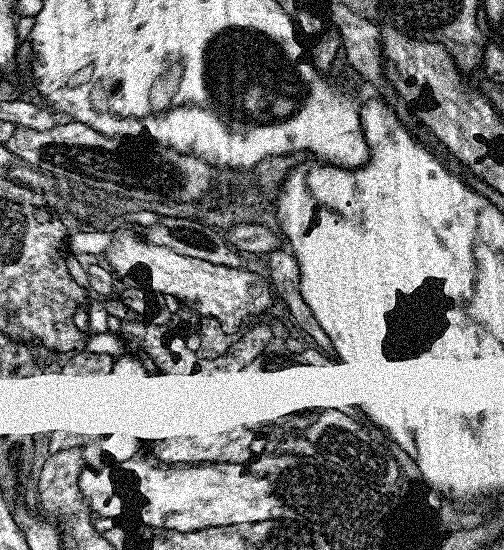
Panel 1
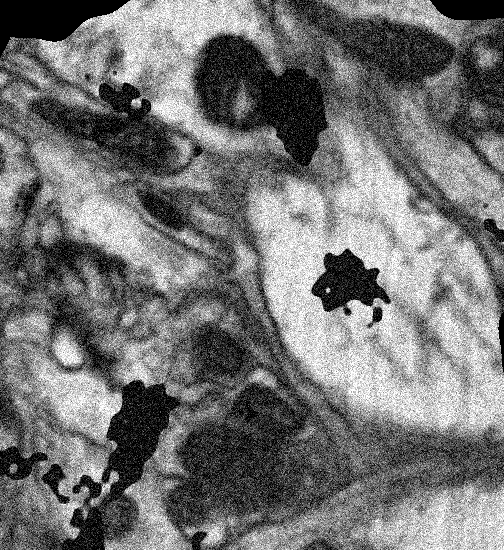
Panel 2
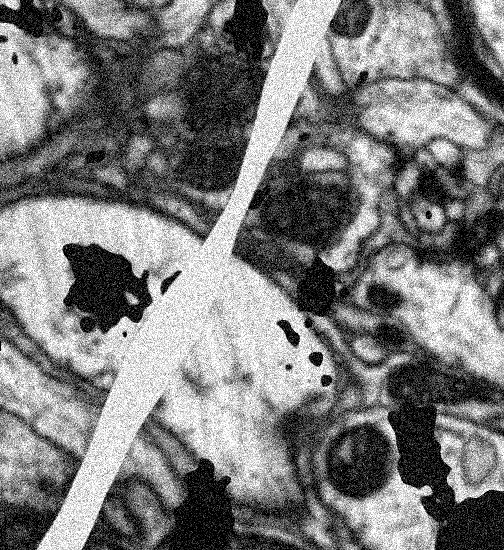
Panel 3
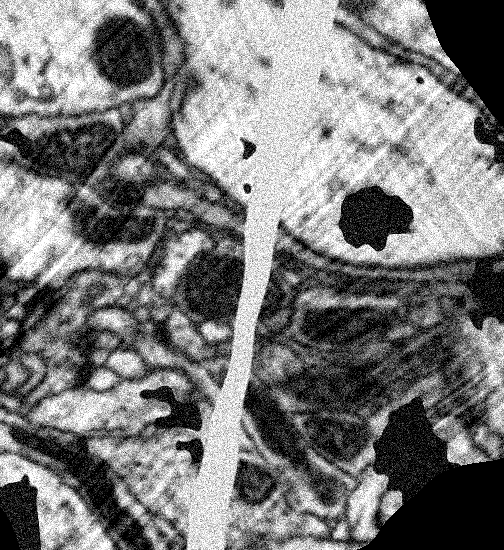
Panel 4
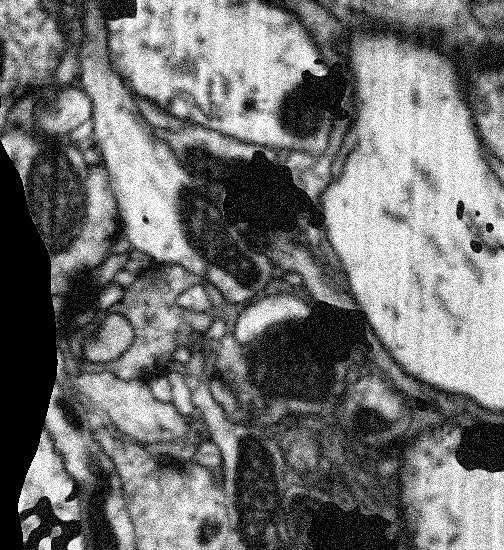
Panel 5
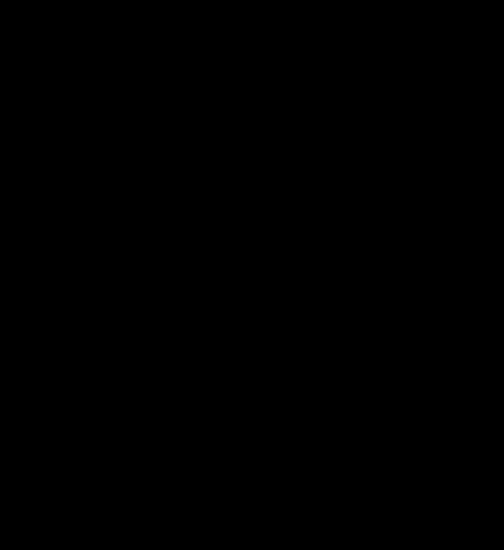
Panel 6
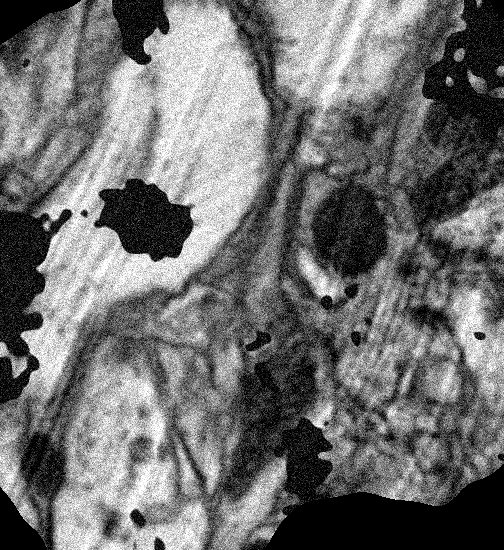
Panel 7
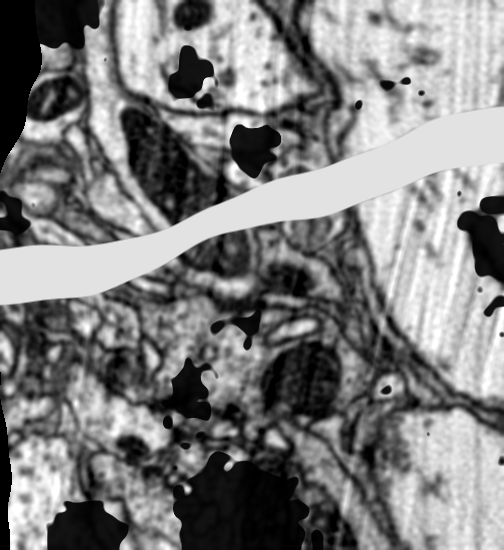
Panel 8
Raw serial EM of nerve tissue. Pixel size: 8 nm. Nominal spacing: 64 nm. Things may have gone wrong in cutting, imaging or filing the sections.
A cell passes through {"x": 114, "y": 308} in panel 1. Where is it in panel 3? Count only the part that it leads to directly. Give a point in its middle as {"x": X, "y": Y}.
{"x": 454, "y": 210}

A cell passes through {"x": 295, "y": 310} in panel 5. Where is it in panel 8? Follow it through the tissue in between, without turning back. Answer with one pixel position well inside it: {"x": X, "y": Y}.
{"x": 292, "y": 329}

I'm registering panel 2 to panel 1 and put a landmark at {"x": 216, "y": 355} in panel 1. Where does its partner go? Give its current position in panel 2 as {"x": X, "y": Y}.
{"x": 154, "y": 335}

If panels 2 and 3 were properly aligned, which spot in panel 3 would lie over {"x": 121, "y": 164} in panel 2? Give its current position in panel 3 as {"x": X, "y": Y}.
{"x": 426, "y": 362}

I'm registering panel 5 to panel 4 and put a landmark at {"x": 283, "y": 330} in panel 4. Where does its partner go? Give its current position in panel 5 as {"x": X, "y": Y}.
{"x": 324, "y": 414}

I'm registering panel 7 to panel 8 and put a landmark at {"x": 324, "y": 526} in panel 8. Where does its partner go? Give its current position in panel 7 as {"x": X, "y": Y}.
{"x": 448, "y": 129}

